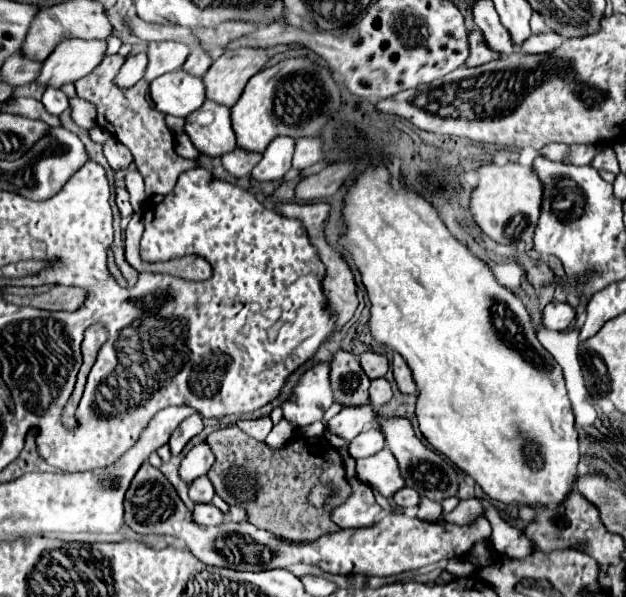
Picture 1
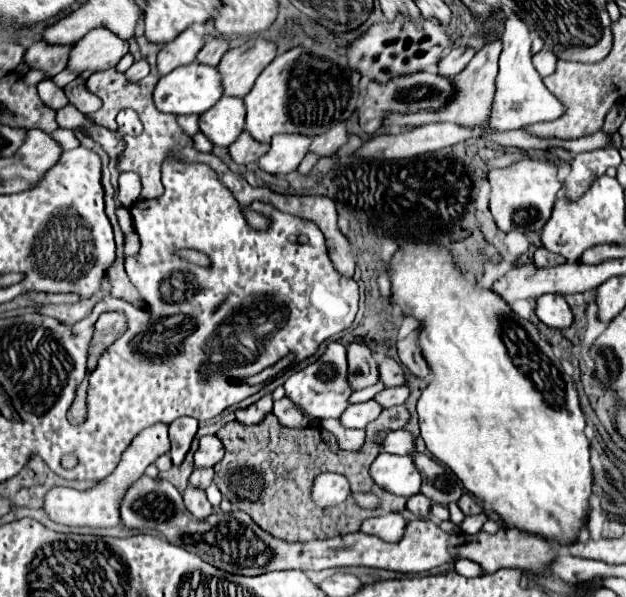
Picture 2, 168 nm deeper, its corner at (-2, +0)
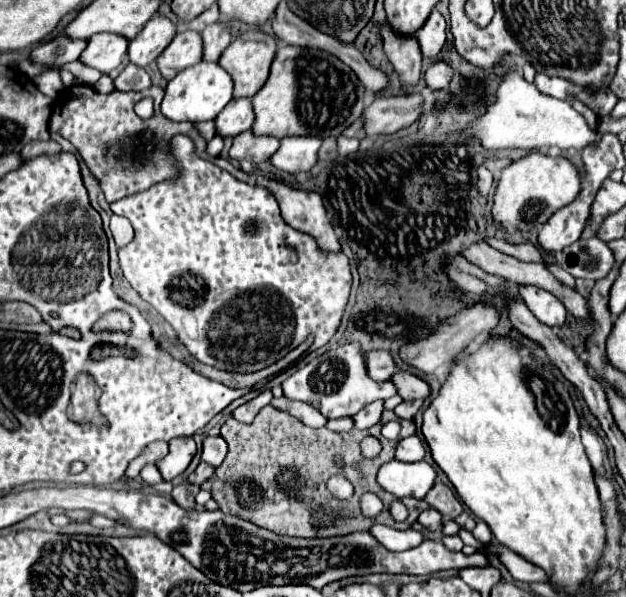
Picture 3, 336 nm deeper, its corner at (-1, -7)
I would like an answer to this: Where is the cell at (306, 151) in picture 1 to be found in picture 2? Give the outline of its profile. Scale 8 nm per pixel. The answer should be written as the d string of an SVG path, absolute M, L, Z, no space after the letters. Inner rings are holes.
M335 124L335 128L329 128L327 132L313 138L309 152L317 154L317 156L333 156L345 142L347 142L345 124Z

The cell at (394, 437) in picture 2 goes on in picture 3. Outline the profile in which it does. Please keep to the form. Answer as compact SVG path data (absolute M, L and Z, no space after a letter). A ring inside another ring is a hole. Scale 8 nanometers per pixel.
M418 435L406 437L402 441L398 441L398 449L396 449L396 459L398 461L422 461L424 459L424 445L422 439Z

